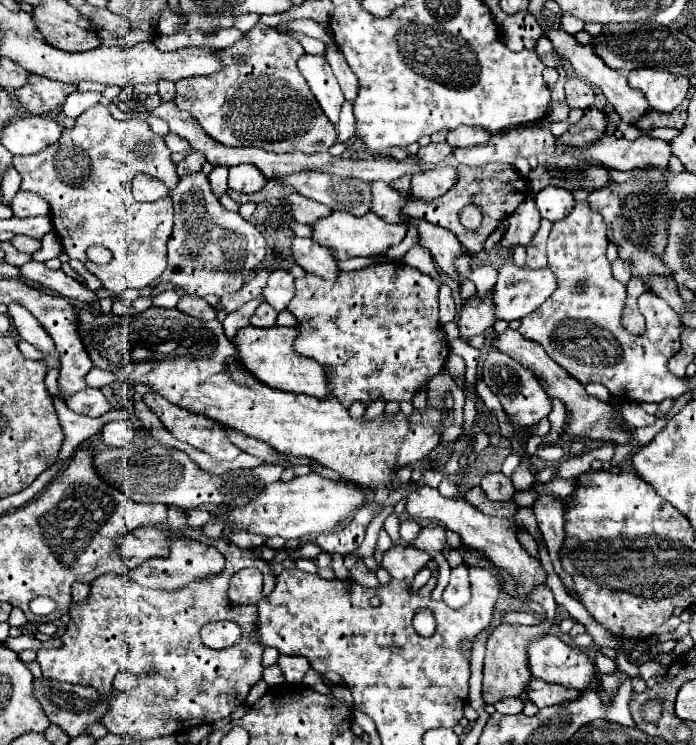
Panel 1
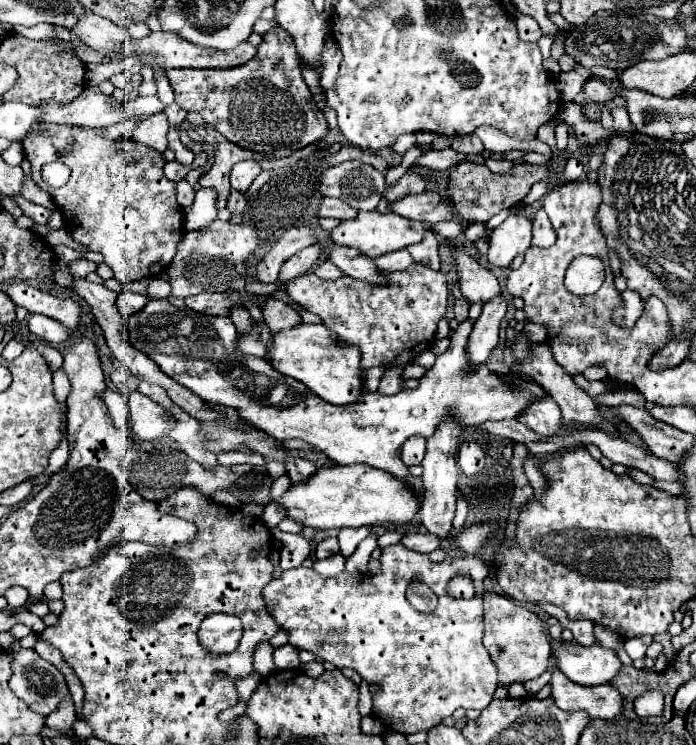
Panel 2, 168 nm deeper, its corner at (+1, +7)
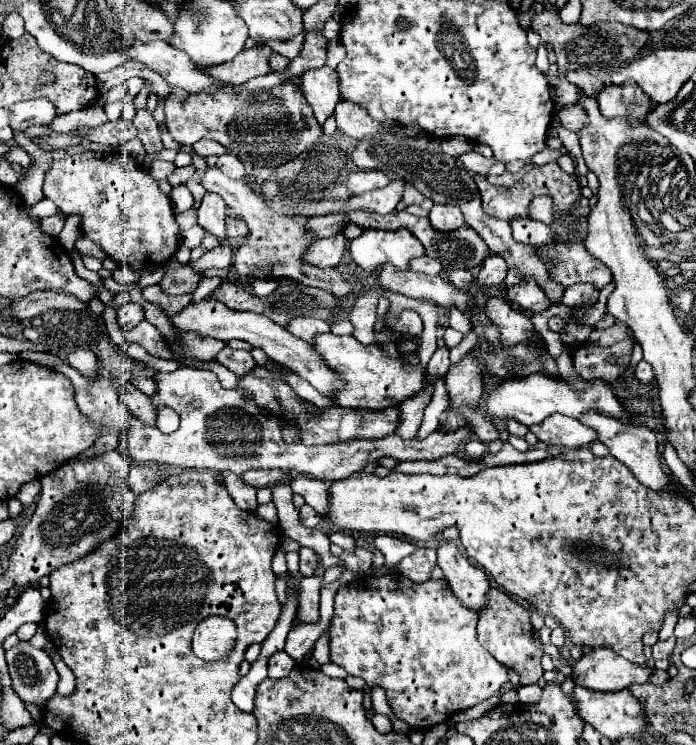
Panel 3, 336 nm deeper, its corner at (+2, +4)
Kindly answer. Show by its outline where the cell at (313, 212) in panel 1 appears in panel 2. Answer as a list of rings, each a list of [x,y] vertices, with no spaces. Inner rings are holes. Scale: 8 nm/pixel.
[[[324,197],[318,209],[318,217],[334,217],[334,219],[350,219],[356,217],[356,209],[352,209],[350,205],[342,203],[340,199],[334,197]]]

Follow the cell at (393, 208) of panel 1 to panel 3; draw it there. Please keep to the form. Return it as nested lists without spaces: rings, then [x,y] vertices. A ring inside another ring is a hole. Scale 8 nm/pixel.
[[[445,204],[433,206],[431,222],[433,222],[433,228],[439,232],[453,232],[465,224],[461,210],[457,210],[457,206],[445,206]]]

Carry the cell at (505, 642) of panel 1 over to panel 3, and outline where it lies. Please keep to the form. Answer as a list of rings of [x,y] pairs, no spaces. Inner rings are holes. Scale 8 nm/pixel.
[[[497,588],[489,590],[487,608],[479,616],[477,634],[479,634],[481,646],[485,650],[489,650],[495,656],[495,660],[513,668],[519,674],[521,686],[537,684],[537,680],[543,676],[543,668],[541,668],[543,652],[541,652],[541,646],[533,640],[533,626],[529,622],[529,612],[519,602],[509,598],[505,592],[501,592]]]

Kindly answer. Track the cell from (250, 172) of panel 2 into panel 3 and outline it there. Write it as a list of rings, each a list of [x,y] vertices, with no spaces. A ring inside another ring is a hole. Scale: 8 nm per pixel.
[[[223,154],[223,156],[219,156],[217,168],[219,168],[223,174],[231,176],[231,178],[239,178],[239,180],[245,178],[245,166],[243,166],[243,162],[241,162],[237,156],[233,156],[233,154]]]

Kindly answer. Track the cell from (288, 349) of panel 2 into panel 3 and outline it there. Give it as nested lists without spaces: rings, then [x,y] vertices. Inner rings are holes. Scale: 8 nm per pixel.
[[[317,334],[315,350],[327,360],[327,364],[345,382],[345,388],[333,396],[333,402],[343,408],[365,408],[365,410],[385,410],[389,406],[397,408],[403,400],[417,396],[423,390],[425,366],[409,364],[405,356],[389,356],[379,344],[361,344],[353,336],[337,334]]]

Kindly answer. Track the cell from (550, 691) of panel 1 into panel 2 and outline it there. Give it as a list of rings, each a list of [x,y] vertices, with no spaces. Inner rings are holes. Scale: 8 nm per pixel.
[[[558,669],[552,673],[550,679],[552,699],[564,711],[584,709],[590,713],[592,719],[614,719],[620,715],[622,709],[622,695],[612,685],[598,685],[598,687],[582,687],[578,683],[570,683]]]

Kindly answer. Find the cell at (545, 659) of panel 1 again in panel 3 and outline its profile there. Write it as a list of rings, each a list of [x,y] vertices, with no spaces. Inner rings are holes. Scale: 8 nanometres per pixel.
[[[609,648],[585,654],[573,666],[573,680],[577,686],[597,692],[619,692],[633,684],[649,684],[653,668],[629,662]]]

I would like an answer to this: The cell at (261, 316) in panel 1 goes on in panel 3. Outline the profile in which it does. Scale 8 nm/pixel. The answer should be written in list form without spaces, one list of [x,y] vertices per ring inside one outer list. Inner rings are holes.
[[[301,316],[291,320],[291,324],[287,326],[287,330],[291,334],[295,334],[297,338],[313,344],[313,336],[321,334],[321,332],[329,332],[329,324],[325,320],[317,320],[317,318],[309,318],[309,316]]]

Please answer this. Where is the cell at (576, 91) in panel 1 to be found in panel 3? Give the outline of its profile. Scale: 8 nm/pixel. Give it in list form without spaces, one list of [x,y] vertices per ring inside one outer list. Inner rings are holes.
[[[609,84],[599,92],[597,100],[599,110],[605,118],[625,116],[645,122],[647,114],[655,108],[649,94],[645,94],[637,84],[623,84],[623,86]]]

